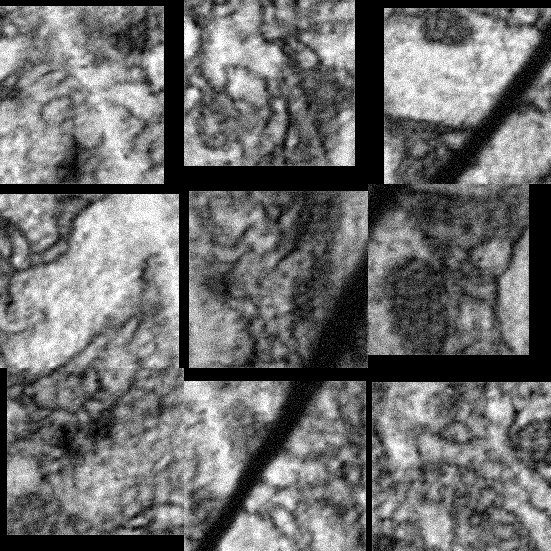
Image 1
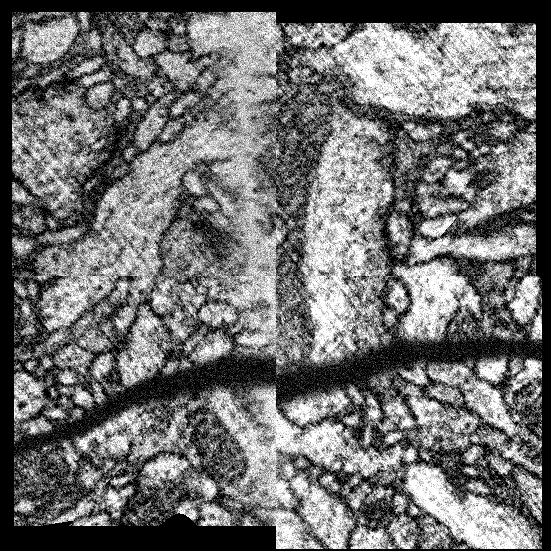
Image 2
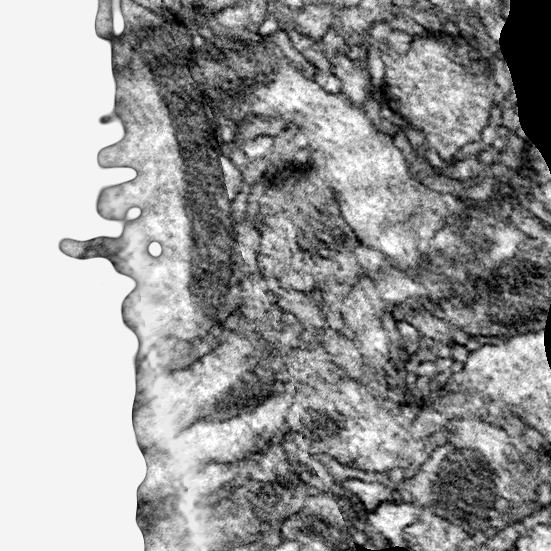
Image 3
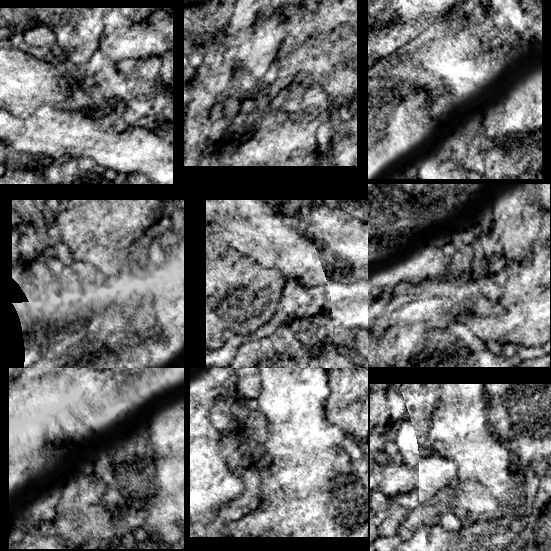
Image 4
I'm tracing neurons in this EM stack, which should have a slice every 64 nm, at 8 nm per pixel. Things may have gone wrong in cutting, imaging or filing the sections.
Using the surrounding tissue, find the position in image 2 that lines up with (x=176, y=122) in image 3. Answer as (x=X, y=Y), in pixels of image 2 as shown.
(x=312, y=163)

